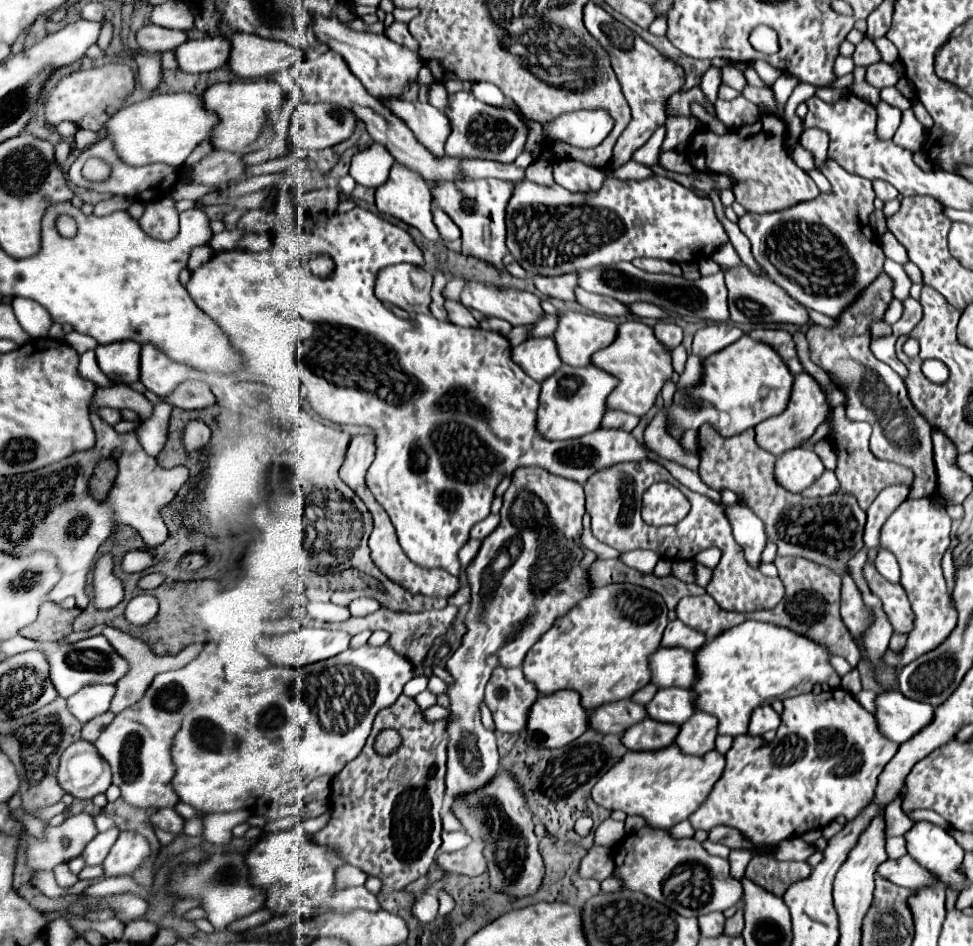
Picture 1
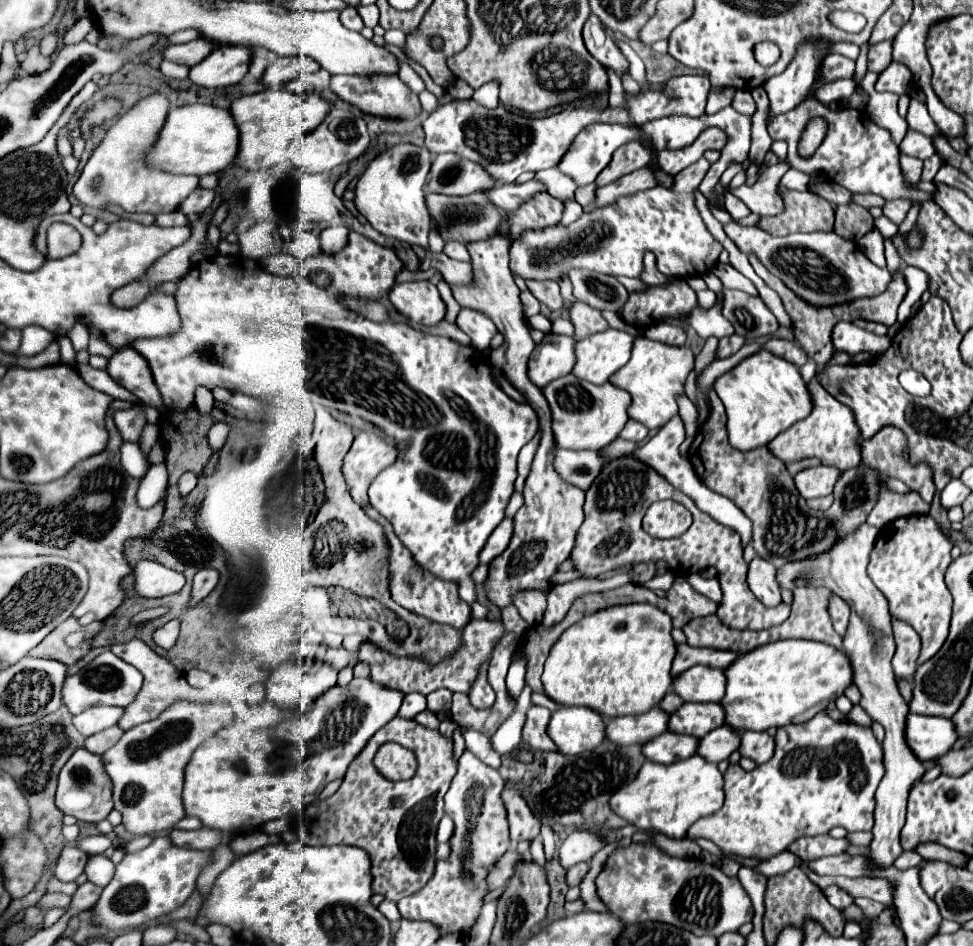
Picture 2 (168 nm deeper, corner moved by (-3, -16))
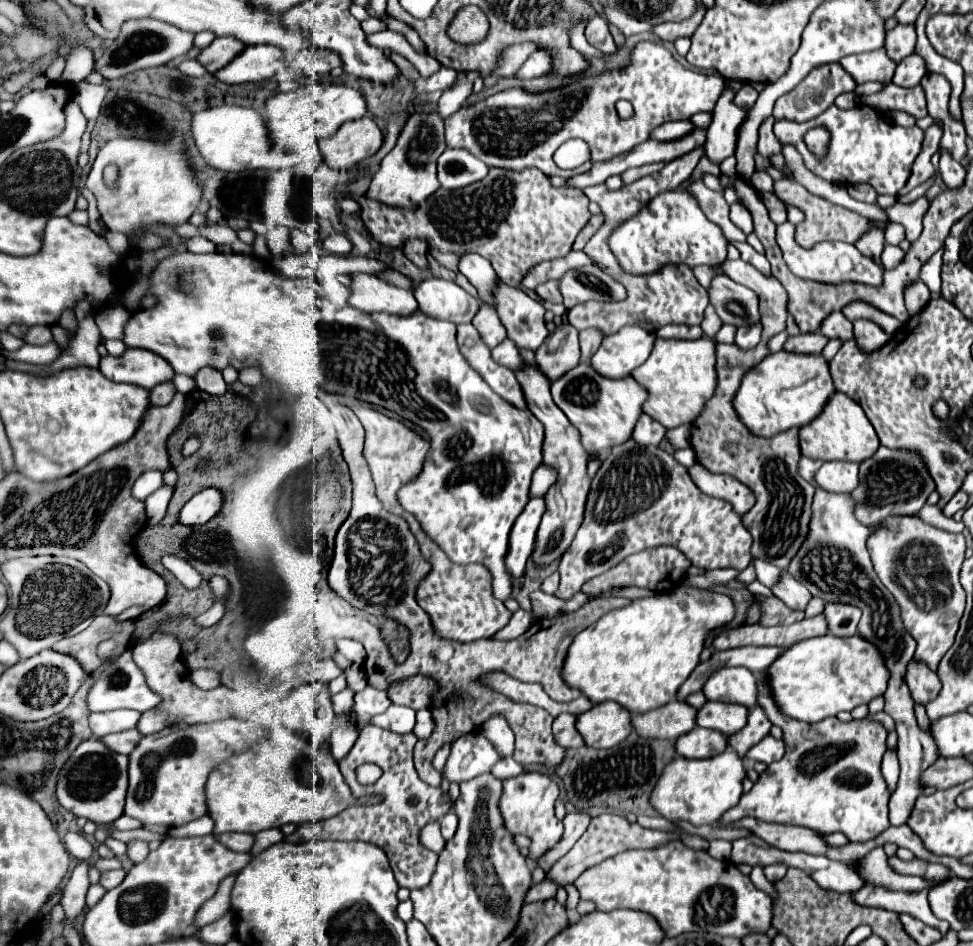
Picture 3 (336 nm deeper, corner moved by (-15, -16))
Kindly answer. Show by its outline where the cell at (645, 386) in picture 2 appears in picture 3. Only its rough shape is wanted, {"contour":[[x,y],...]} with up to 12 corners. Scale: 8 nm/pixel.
{"contour":[[657,338],[631,374],[643,412],[689,424],[715,390],[715,342]]}

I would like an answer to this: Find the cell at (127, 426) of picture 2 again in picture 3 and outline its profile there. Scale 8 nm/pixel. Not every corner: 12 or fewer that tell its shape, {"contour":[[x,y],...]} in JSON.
{"contour":[[173,382],[149,392],[149,402],[165,406],[175,394]]}

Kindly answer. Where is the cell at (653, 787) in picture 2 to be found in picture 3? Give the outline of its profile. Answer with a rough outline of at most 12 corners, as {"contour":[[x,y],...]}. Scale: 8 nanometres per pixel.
{"contour":[[677,756],[649,804],[671,822],[713,824],[741,798],[745,768]]}

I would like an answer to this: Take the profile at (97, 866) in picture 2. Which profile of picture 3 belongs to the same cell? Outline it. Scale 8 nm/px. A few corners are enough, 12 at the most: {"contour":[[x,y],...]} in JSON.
{"contour":[[125,870],[101,872],[99,884],[105,890],[115,888],[125,878]]}

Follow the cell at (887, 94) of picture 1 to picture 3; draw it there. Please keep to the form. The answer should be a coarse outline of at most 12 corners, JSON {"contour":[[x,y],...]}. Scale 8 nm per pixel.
{"contour":[[890,82],[861,101],[882,113],[905,110],[927,116],[921,86]]}

